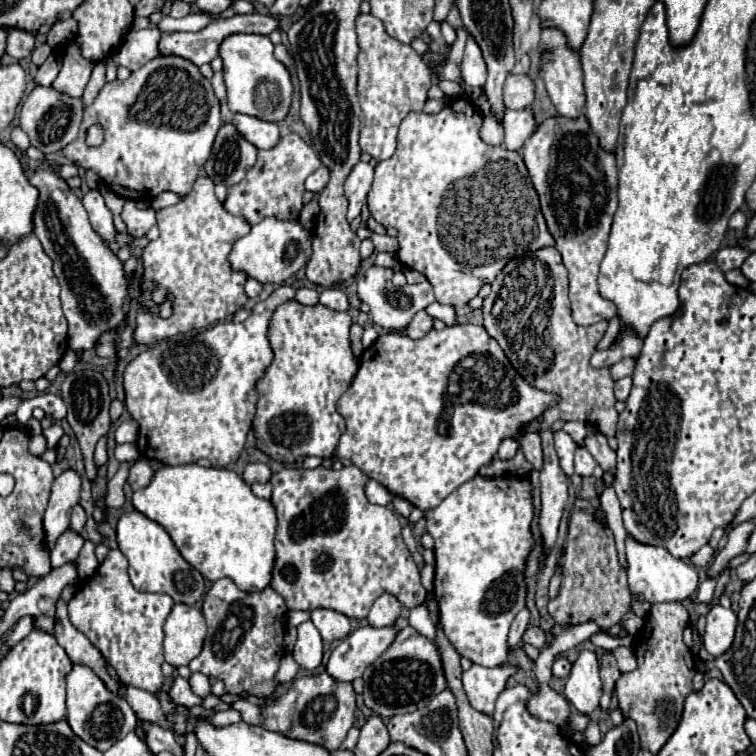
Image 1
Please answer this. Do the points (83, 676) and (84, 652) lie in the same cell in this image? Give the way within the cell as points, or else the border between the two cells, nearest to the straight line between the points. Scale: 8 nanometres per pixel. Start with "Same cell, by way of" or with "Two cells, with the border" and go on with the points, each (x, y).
Two cells, with the border (72, 662), (82, 663), (87, 665), (87, 667), (91, 667), (103, 680), (103, 683), (113, 693), (116, 693)

